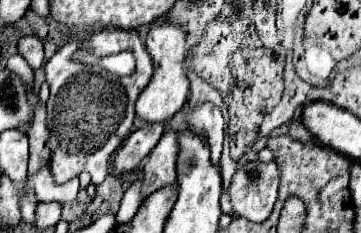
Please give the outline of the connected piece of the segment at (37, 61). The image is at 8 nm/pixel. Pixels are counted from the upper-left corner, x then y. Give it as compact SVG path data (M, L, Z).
M22 36L18 40L18 54L28 62L30 68L40 68L44 62L44 46L38 36Z

